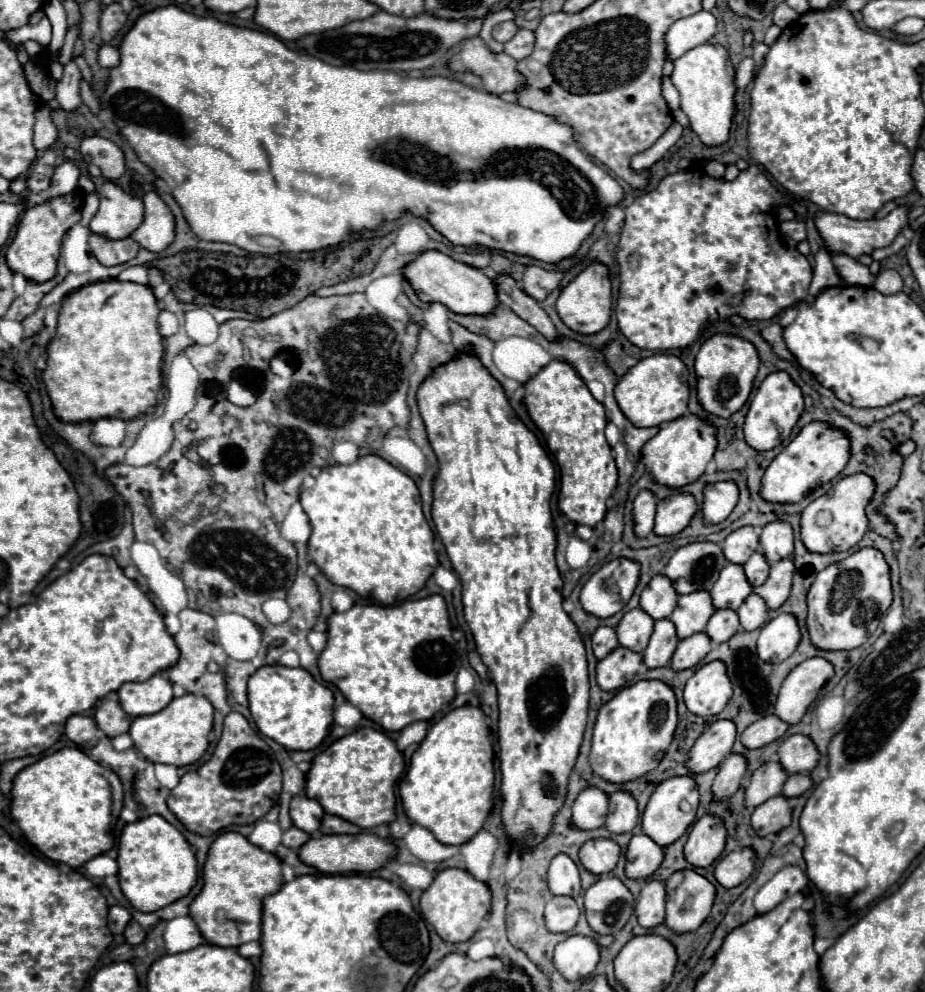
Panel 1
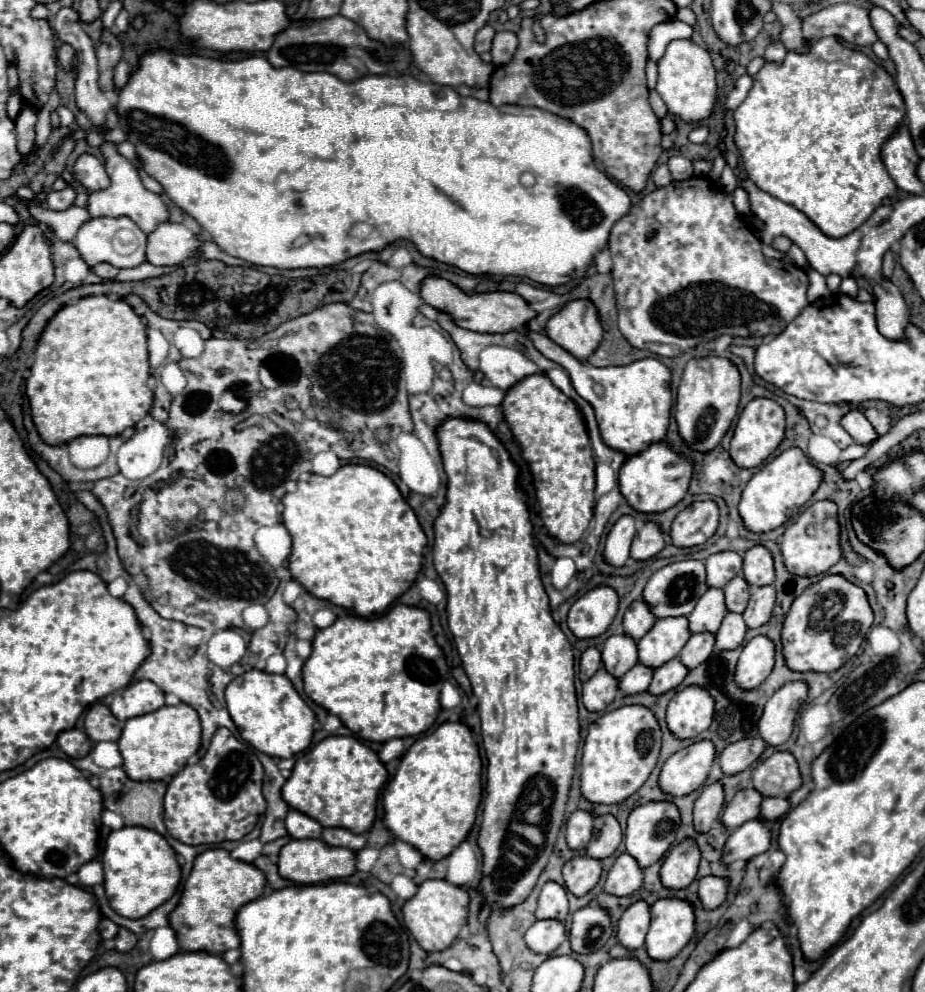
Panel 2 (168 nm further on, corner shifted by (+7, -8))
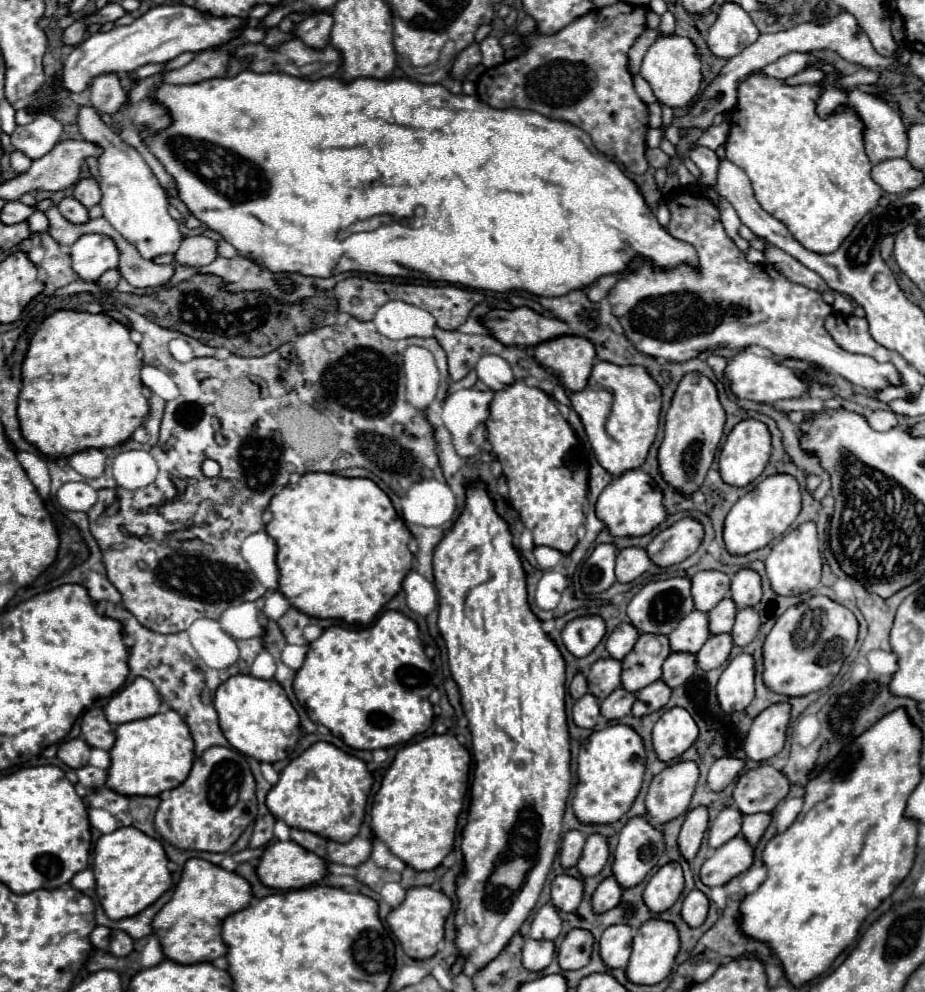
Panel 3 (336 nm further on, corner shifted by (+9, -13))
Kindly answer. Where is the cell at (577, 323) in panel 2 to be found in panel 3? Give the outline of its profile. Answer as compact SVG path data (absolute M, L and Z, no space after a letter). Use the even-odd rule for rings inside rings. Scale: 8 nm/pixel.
M557 336L535 346L535 356L543 366L555 370L567 390L583 390L587 386L595 346L583 336Z

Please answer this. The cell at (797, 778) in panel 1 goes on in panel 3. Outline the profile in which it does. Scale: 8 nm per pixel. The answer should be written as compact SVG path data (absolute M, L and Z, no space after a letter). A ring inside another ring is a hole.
M767 812L749 814L749 816L743 818L741 834L747 838L747 842L749 842L751 846L755 846L755 844L761 840L761 836L765 834L769 822L771 822L771 814L767 814Z

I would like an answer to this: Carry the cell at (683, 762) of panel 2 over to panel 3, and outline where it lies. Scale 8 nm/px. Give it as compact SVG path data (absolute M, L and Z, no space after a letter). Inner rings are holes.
M677 762L659 772L647 792L647 820L655 826L665 824L687 812L699 780L699 768L695 762Z

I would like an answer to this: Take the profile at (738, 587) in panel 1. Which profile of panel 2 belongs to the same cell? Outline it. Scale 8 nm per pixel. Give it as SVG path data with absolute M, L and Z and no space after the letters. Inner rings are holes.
M709 589L695 605L695 609L687 615L691 633L715 633L727 615L725 597L721 589Z

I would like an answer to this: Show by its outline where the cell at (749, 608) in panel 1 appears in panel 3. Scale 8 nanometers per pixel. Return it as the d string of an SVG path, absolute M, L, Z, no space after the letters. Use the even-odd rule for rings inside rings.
M713 634L703 648L697 652L697 664L703 670L713 670L719 668L727 658L733 648L731 634Z

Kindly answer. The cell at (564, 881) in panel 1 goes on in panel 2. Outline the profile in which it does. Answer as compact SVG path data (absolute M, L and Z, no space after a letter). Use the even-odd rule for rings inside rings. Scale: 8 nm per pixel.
M553 881L545 883L545 887L541 889L541 895L539 895L539 905L537 905L535 917L537 919L563 921L567 917L567 913L569 913L569 909L567 909L567 891Z

